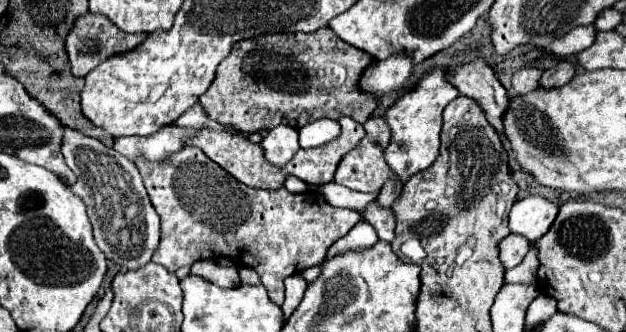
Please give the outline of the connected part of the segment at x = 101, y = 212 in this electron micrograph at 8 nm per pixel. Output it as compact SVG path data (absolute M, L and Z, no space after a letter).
M63 127L63 157L71 171L77 175L77 183L71 187L75 195L87 205L87 215L93 225L93 235L107 259L115 261L123 269L137 269L151 261L151 255L159 247L159 215L155 213L137 165L115 149L101 141L87 137L75 129Z

